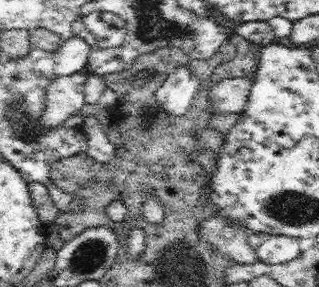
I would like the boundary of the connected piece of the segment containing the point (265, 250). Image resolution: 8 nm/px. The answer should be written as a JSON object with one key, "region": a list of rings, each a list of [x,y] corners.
{"region":[[[250,233],[248,244],[256,251],[259,261],[265,264],[286,263],[301,254],[299,238],[282,234]]]}

